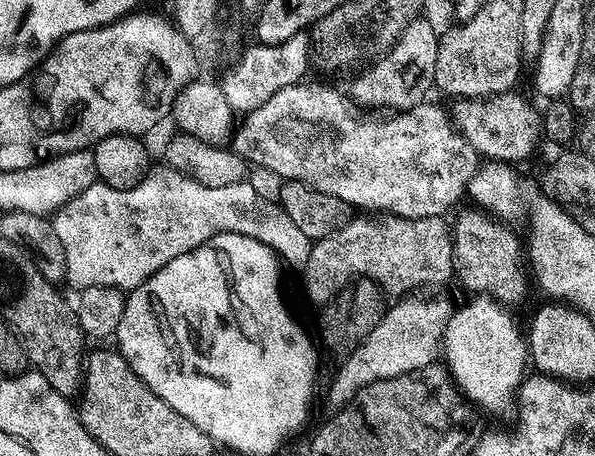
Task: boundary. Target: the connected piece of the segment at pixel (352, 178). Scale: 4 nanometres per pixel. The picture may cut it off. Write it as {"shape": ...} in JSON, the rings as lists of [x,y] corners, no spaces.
{"shape":[[[293,83],[288,85],[288,89],[280,89],[264,101],[256,109],[245,112],[246,119],[237,124],[232,131],[232,150],[240,157],[246,159],[246,162],[255,167],[263,167],[266,171],[271,171],[274,175],[279,175],[279,180],[289,181],[291,183],[303,183],[305,187],[310,187],[320,193],[328,193],[332,197],[340,197],[340,201],[349,203],[351,208],[358,209],[363,207],[366,213],[385,213],[387,215],[398,215],[401,218],[422,219],[432,218],[434,216],[445,216],[445,211],[457,201],[461,195],[467,194],[470,182],[474,180],[480,166],[480,156],[478,151],[462,135],[462,132],[454,124],[453,118],[442,107],[437,107],[431,101],[423,101],[416,107],[407,107],[404,111],[397,113],[371,113],[369,110],[360,109],[359,104],[350,98],[349,94],[337,91],[334,87],[325,87],[322,83]]]}

